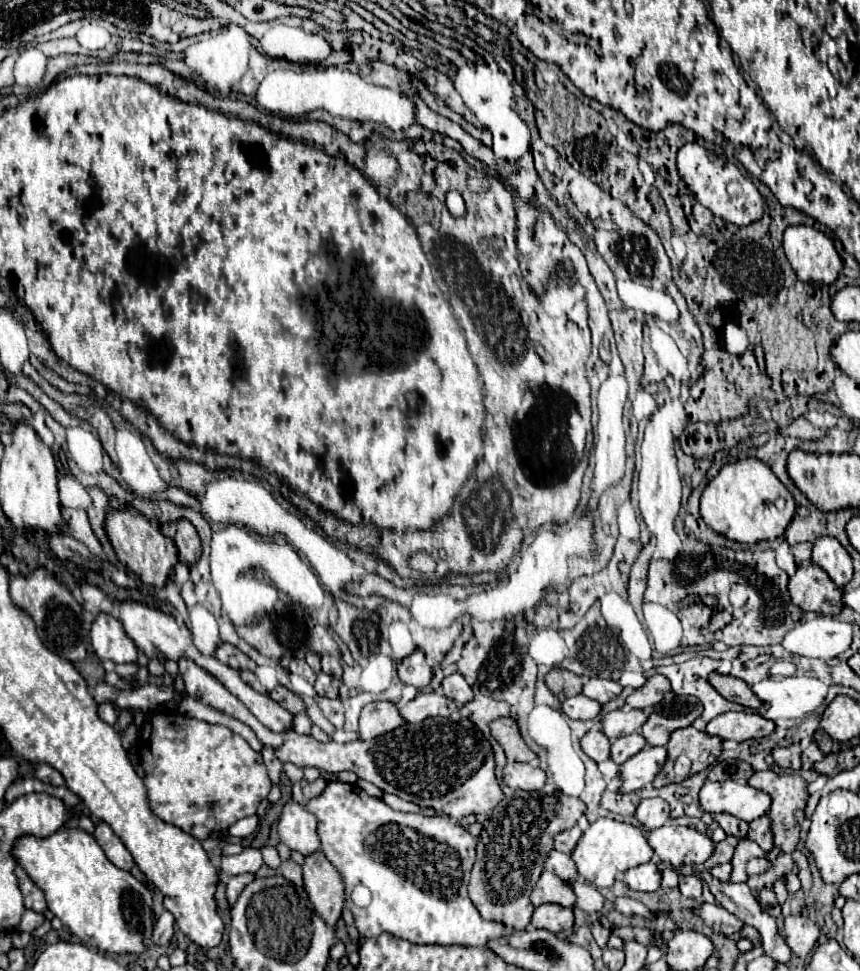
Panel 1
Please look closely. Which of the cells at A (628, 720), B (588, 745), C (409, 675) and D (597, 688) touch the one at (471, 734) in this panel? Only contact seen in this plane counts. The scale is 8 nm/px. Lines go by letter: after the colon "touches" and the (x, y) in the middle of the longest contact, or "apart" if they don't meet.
A: apart
B: apart
C: apart
D: apart

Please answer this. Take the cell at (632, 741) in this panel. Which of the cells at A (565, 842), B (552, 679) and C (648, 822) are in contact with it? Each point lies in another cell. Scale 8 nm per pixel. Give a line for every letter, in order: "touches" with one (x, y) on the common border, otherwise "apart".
A: apart
B: apart
C: apart

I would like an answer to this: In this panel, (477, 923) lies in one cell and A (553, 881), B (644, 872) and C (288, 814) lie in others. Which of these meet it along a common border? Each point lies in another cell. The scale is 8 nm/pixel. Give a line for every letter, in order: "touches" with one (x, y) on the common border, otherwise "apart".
A: apart
B: apart
C: touches (316, 825)

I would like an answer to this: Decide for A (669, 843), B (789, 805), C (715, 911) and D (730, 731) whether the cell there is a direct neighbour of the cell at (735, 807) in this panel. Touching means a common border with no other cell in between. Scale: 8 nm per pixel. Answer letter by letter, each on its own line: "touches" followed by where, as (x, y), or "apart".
A: apart
B: touches (762, 791)
C: apart
D: apart

